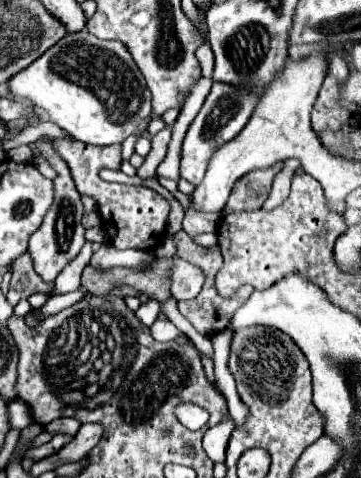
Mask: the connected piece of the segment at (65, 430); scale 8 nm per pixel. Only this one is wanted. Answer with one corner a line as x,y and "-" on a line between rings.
58,418
46,426
46,432
48,434
70,434
70,436
74,436
78,432
78,428
80,428
80,424
76,418

